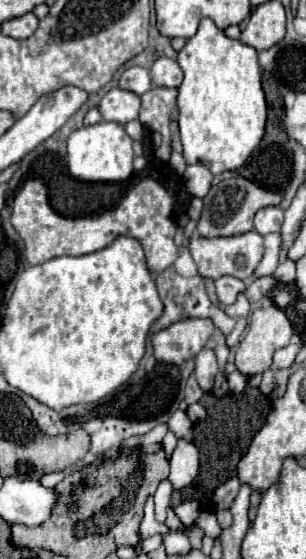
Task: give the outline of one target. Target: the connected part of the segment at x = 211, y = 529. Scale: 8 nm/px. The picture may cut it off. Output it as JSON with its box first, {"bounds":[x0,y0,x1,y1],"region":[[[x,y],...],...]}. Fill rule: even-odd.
{"bounds":[195,513,221,537],"region":[[[201,513],[197,519],[195,519],[195,527],[199,527],[199,529],[203,529],[207,535],[211,535],[211,537],[217,537],[219,535],[219,531],[221,531],[221,527],[217,525],[217,519],[215,519],[215,515],[211,515],[211,513]]]}

